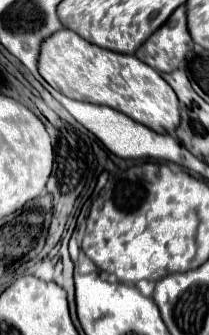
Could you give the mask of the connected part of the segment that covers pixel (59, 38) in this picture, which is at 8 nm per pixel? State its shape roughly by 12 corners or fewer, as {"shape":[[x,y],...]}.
{"shape":[[60,29],[38,71],[62,95],[156,133],[180,123],[158,71]]}

